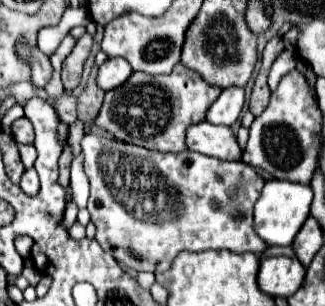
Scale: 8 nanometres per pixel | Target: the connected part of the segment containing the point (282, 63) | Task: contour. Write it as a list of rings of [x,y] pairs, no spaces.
[[[283,50],[277,56],[277,60],[273,62],[273,66],[271,66],[271,72],[269,72],[269,88],[275,90],[275,86],[279,84],[281,76],[287,74],[287,72],[291,72],[295,68],[295,64],[297,64],[297,54],[293,50]]]

